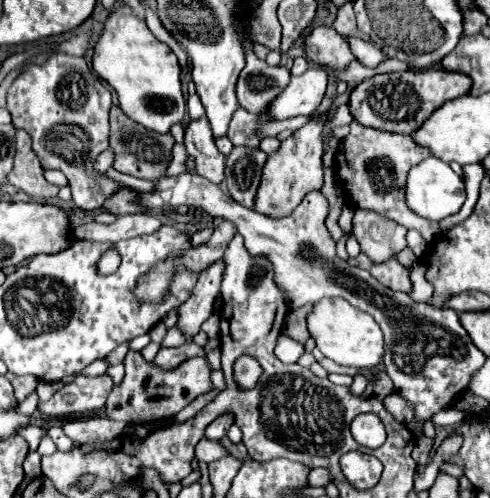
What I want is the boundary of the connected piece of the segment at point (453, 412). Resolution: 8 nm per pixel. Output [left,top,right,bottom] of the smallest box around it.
[431,407,465,426]

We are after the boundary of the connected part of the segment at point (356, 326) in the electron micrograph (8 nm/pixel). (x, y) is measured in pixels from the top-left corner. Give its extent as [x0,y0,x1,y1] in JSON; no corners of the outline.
[308,299,384,369]

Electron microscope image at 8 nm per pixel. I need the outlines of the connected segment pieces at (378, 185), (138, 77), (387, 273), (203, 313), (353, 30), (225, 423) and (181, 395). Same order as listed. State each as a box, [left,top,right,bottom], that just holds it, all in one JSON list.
[[336,121,440,243],[92,5,186,133],[348,253,412,291],[178,259,224,337],[332,3,366,39],[206,413,234,441],[106,349,212,425]]

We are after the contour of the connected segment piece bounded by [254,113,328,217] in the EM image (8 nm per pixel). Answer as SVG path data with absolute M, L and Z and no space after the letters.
M326 113L314 115L304 127L300 127L288 139L284 139L280 149L268 157L254 203L254 209L258 213L268 217L286 217L296 209L296 205L304 199L306 193L322 187L322 153L324 153L322 129L326 119L328 119Z

